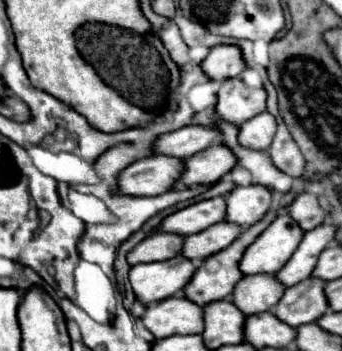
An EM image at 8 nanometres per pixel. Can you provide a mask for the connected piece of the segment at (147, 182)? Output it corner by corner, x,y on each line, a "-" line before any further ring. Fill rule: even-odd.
149,156
129,164
117,176
117,192
123,196
157,196
173,188
183,172
183,160

